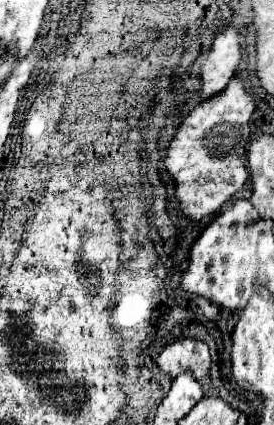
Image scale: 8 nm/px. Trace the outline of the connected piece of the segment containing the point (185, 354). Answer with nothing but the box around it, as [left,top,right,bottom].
[157,339,211,379]

